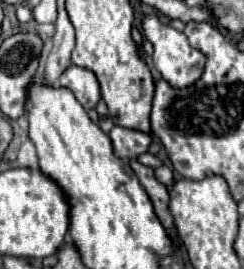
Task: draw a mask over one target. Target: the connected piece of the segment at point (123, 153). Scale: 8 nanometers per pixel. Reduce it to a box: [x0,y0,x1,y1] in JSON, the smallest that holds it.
[110,126,152,160]

